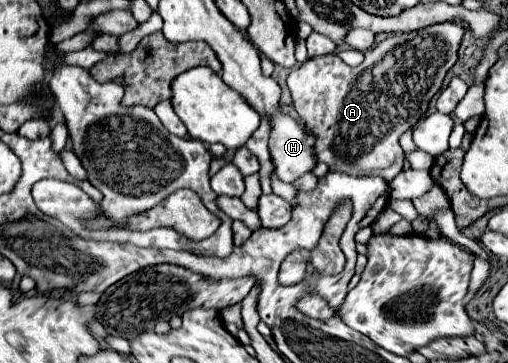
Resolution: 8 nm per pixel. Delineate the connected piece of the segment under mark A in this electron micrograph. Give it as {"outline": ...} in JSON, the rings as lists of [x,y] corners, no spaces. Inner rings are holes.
{"outline":[[[442,22],[406,34],[392,34],[368,50],[364,62],[356,68],[342,62],[338,56],[308,58],[300,68],[292,68],[288,88],[292,92],[296,112],[316,134],[318,162],[328,164],[330,170],[336,172],[346,172],[352,176],[382,176],[392,182],[392,178],[400,174],[404,166],[404,152],[398,138],[424,116],[428,102],[440,90],[446,72],[458,60],[462,36],[464,26],[460,22]]]}

